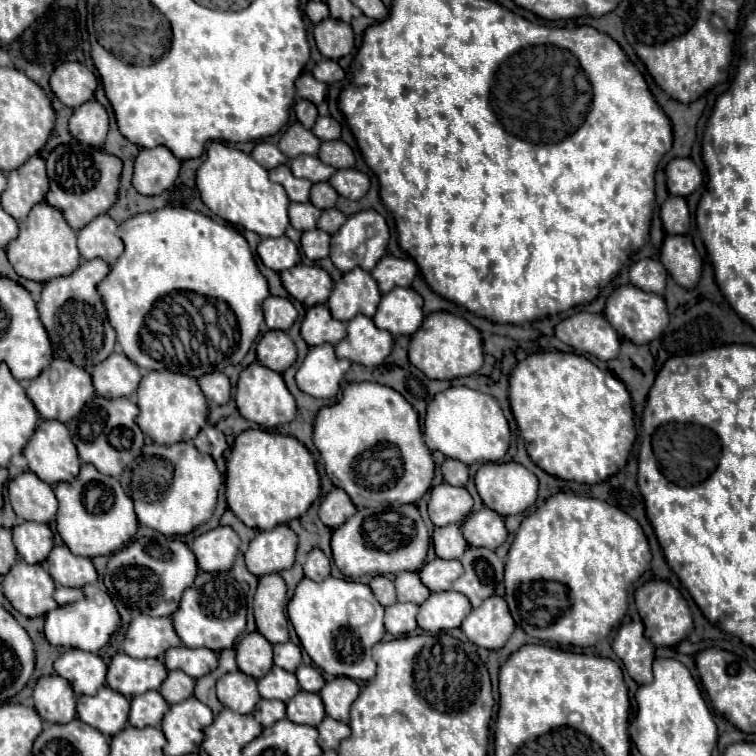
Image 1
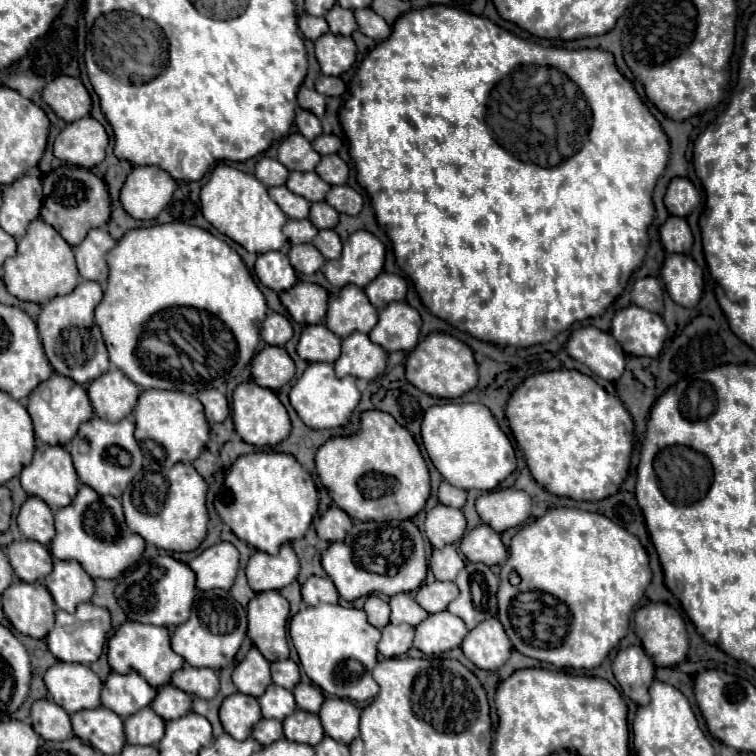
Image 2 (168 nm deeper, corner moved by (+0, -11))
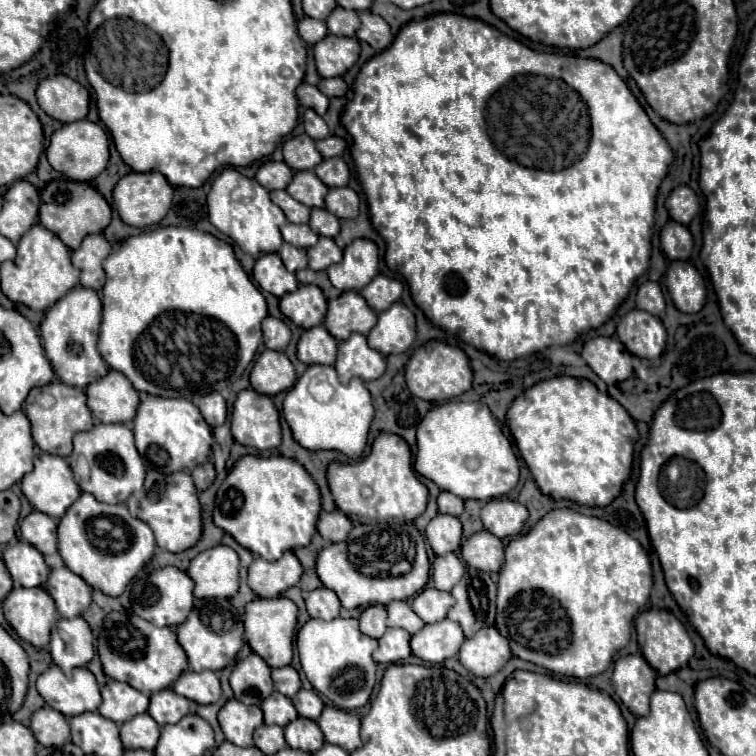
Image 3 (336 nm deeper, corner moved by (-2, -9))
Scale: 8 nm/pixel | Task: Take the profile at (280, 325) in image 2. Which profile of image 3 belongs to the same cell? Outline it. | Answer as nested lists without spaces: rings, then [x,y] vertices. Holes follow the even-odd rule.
[[[267,316],[263,320],[263,340],[269,350],[283,352],[291,340],[291,330],[283,320],[277,320],[273,316]]]

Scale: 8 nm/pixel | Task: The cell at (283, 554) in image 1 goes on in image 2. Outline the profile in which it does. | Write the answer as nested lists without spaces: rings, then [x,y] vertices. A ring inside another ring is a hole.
[[[285,542],[279,554],[271,556],[267,552],[257,550],[247,562],[247,580],[255,592],[265,590],[281,590],[291,584],[299,574],[299,560],[289,542]]]

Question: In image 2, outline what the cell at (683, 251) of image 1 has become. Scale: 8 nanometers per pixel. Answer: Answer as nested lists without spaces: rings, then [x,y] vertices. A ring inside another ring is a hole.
[[[669,254],[661,270],[661,280],[677,304],[685,308],[697,306],[703,292],[703,270],[689,254]]]

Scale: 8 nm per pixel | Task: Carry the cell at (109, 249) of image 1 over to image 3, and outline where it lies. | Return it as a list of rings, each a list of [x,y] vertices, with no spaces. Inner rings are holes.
[[[91,234],[83,240],[79,250],[71,252],[71,262],[79,270],[81,278],[79,284],[83,288],[91,288],[95,292],[101,292],[105,284],[105,272],[103,272],[103,260],[111,252],[111,244],[103,238],[103,234]]]

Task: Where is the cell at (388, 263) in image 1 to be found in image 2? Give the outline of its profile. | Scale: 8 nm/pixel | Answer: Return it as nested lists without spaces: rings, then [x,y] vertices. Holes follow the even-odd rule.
[[[381,272],[373,282],[369,282],[365,286],[365,294],[369,296],[371,304],[377,310],[383,310],[385,306],[389,306],[391,302],[397,300],[405,300],[407,294],[407,280],[399,274],[389,274],[389,272]]]

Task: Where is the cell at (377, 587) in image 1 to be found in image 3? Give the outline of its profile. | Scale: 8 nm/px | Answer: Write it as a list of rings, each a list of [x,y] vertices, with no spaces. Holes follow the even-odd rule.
[[[369,606],[359,616],[359,630],[365,636],[371,636],[371,638],[379,640],[387,630],[385,620],[387,620],[387,612],[385,612],[383,606]]]

